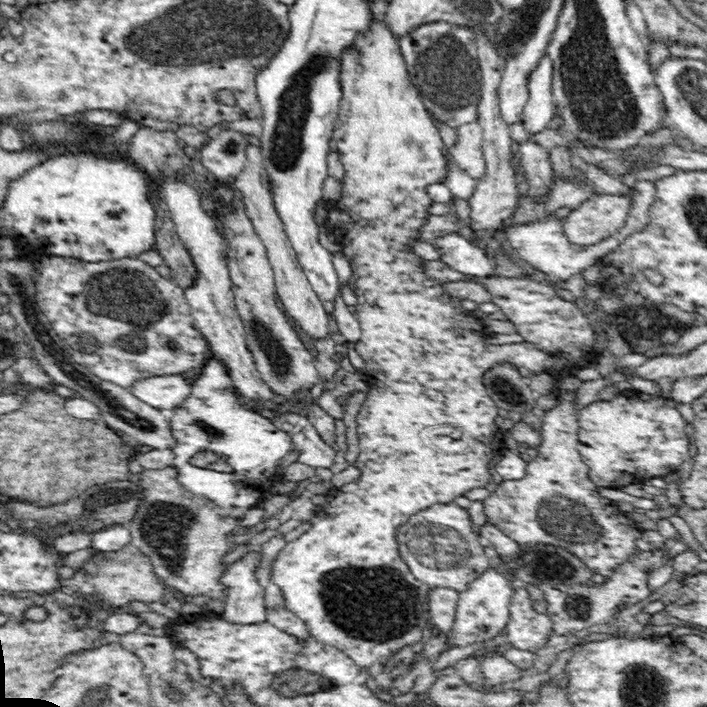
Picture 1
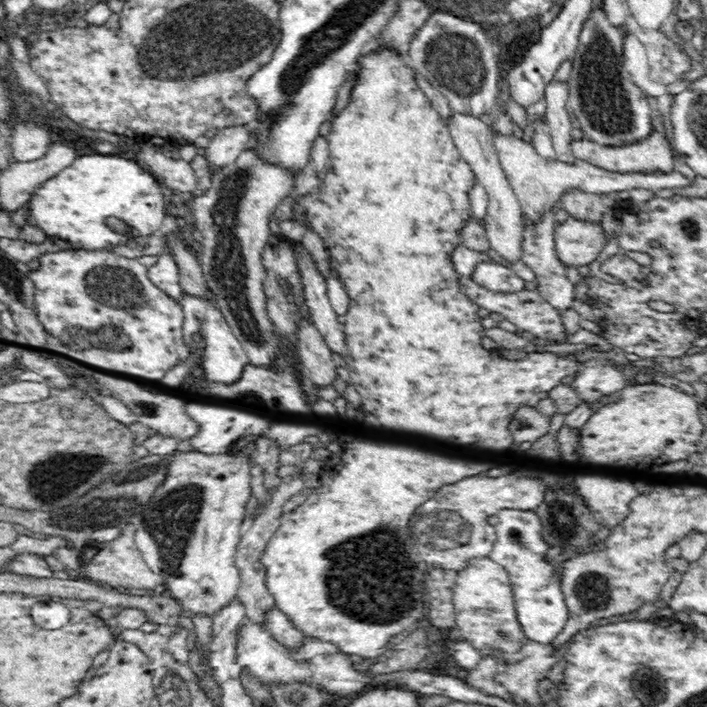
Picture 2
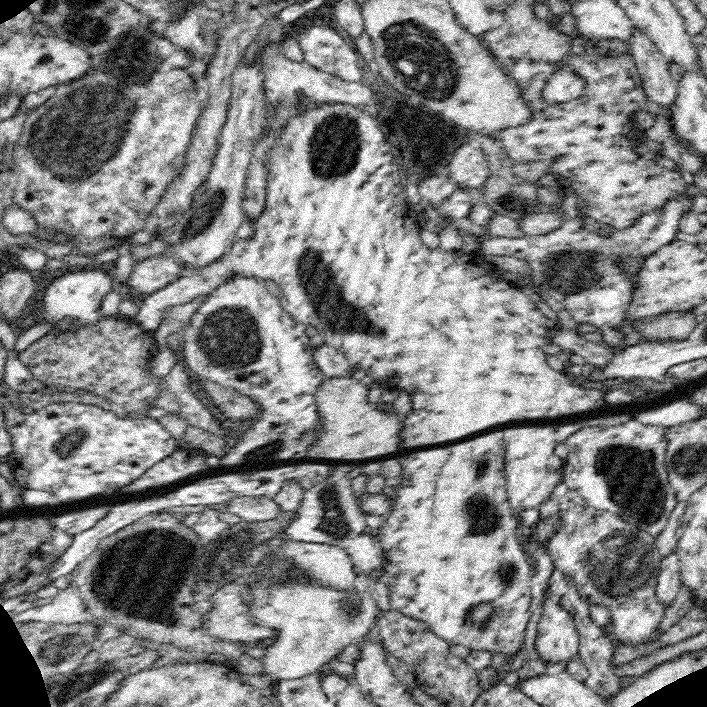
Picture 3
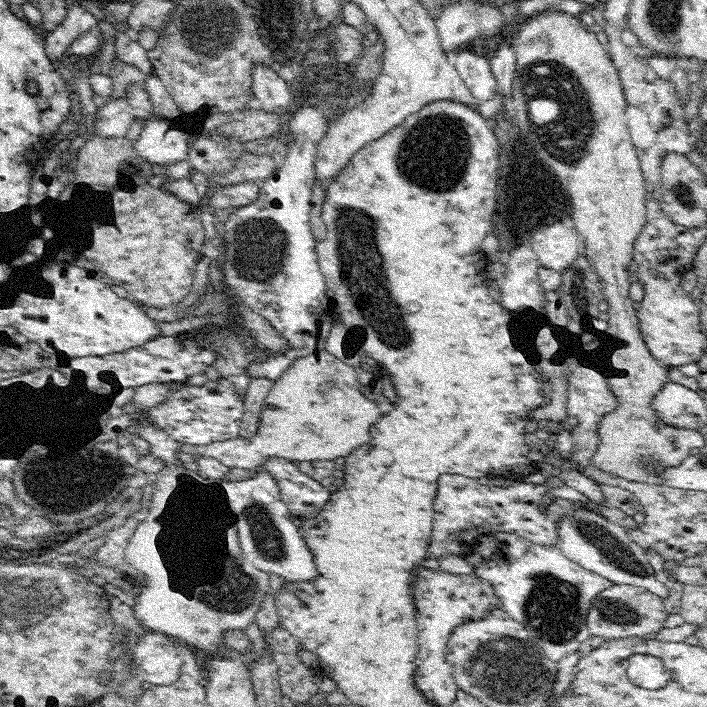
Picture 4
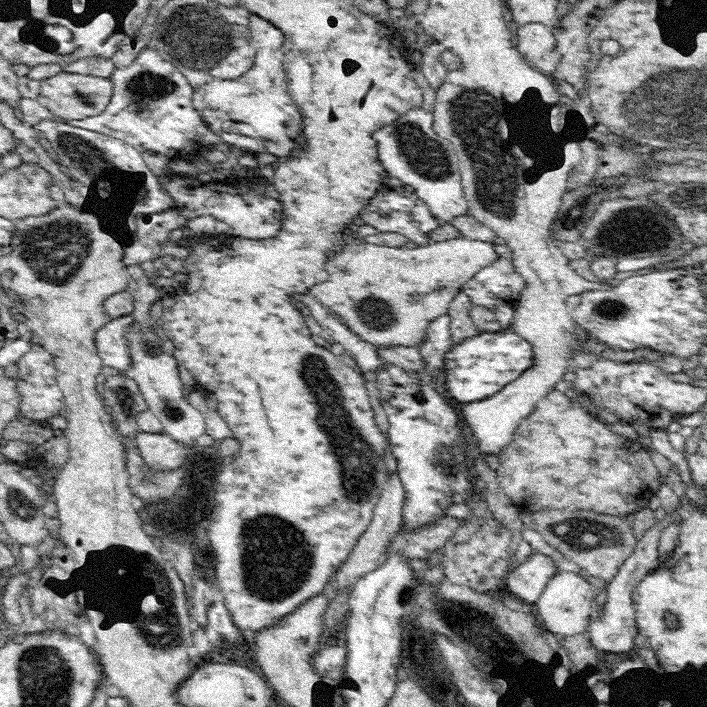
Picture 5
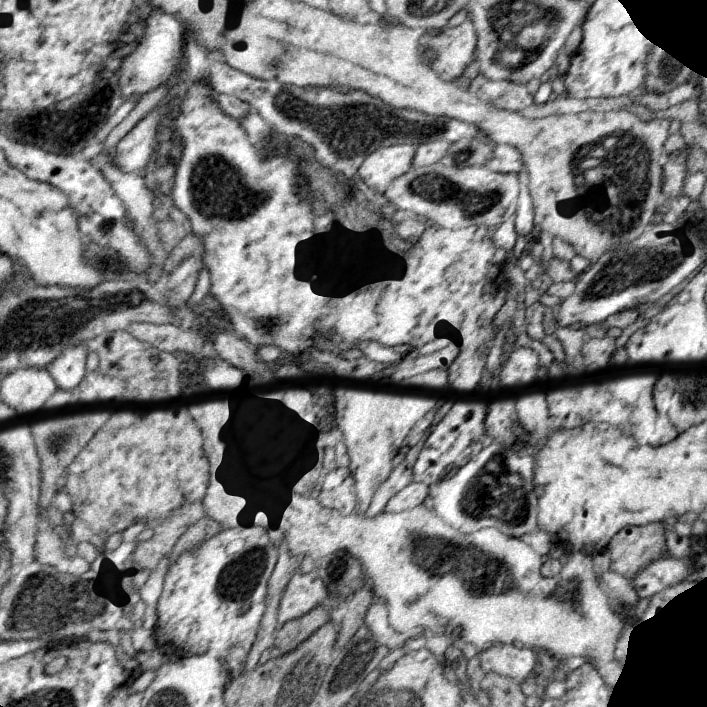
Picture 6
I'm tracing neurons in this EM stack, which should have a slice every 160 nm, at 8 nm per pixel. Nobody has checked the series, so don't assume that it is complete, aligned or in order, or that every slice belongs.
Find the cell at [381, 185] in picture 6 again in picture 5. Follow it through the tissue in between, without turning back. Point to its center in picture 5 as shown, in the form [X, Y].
[159, 451]

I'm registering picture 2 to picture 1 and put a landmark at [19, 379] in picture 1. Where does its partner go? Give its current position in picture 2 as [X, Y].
[19, 366]

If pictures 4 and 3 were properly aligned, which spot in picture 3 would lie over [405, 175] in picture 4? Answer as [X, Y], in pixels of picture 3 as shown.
[319, 184]

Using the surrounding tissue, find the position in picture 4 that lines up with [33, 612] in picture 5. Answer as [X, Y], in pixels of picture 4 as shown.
[675, 96]

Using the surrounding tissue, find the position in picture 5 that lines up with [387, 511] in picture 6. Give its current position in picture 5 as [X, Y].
[479, 226]

